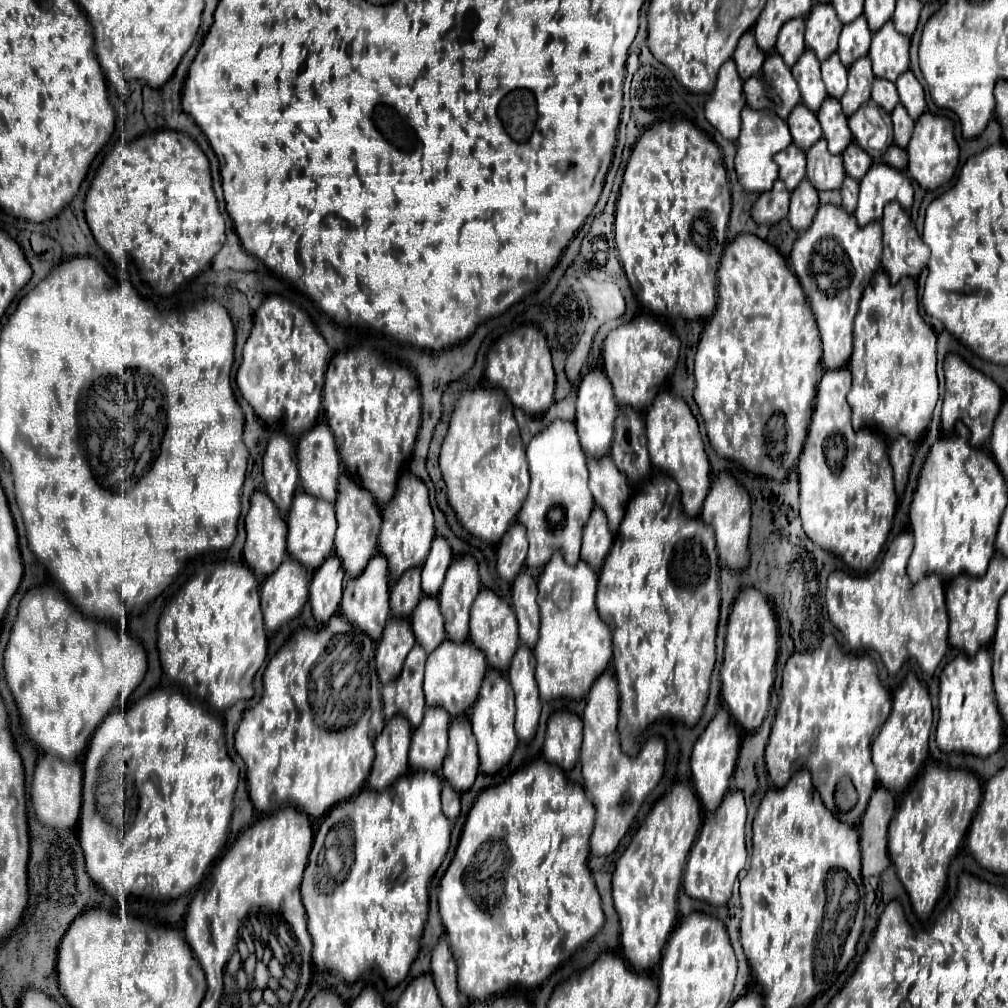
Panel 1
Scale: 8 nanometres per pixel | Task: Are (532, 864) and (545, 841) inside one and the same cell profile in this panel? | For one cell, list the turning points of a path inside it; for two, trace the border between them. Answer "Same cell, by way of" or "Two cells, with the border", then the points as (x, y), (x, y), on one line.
Same cell, by way of (537, 852)

